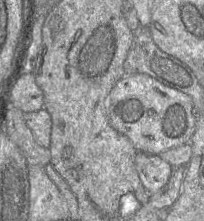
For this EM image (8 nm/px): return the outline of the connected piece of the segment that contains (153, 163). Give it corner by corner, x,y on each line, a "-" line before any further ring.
137,152
135,167
143,186
150,195
156,194
166,186
174,169
160,155
143,152

